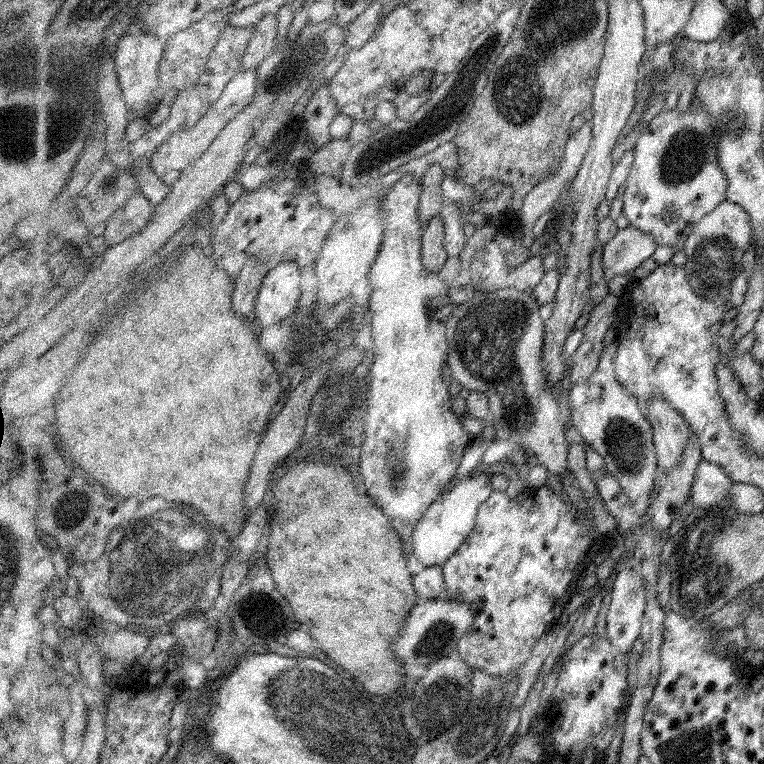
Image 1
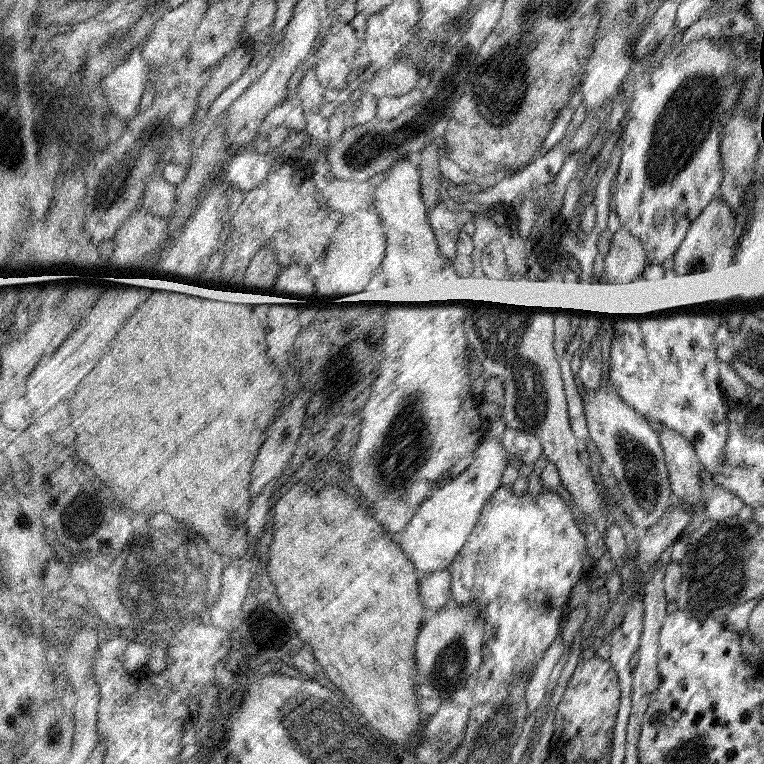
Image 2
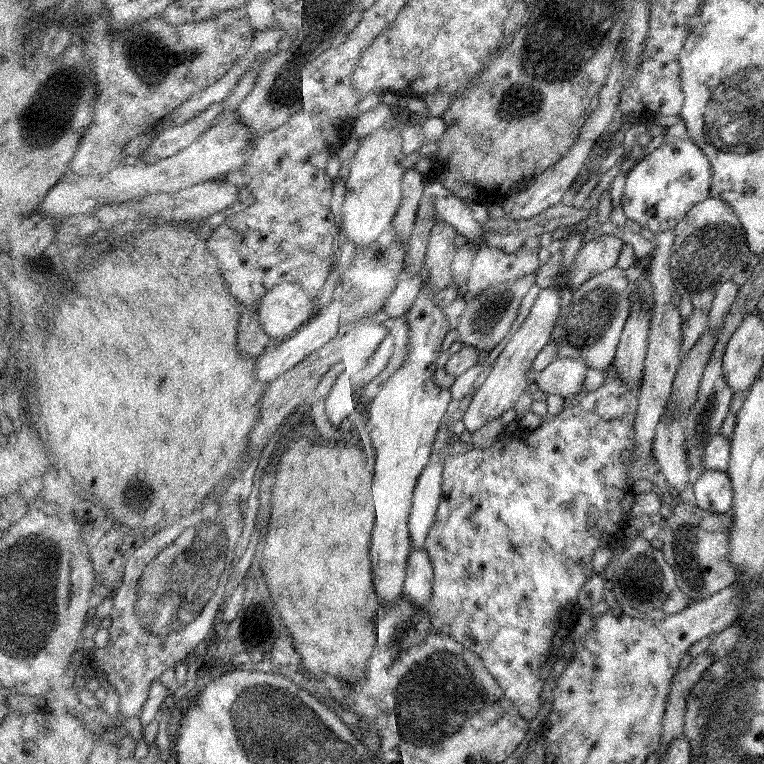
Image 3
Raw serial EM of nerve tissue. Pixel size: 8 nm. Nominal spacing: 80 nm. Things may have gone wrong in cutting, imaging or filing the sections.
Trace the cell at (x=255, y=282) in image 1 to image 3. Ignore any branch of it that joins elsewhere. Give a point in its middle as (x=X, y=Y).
(x=254, y=340)

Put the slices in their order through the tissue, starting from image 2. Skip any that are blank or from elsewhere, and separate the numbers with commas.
2, 1, 3

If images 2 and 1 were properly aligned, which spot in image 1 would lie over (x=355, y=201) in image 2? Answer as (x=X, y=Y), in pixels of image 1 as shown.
(x=352, y=207)

